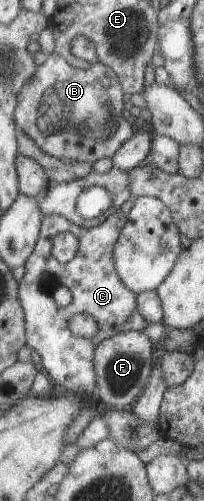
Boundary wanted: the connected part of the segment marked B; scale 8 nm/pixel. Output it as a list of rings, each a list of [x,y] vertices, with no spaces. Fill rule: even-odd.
[[[55,51],[25,85],[17,122],[38,142],[39,151],[61,160],[94,164],[102,157],[113,157],[136,131],[122,116],[123,107],[124,91],[111,67],[96,62],[90,71],[81,70]]]

